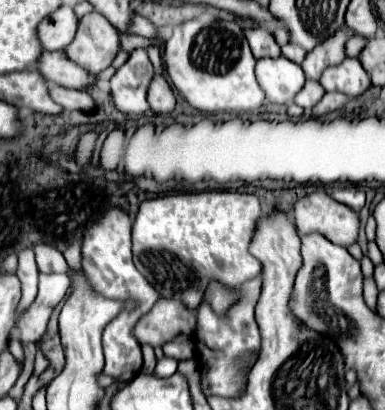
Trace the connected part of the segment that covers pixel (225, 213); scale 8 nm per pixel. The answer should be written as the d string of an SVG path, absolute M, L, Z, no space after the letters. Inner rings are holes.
M212 190L144 200L132 226L134 264L162 298L182 300L194 310L210 280L230 288L262 272L262 264L248 252L260 218L262 206L256 194Z

